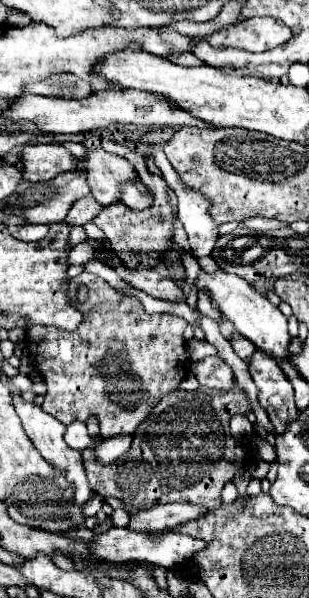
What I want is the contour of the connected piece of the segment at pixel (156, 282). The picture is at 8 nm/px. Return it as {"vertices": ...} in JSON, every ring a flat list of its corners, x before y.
{"vertices":[[109,256,107,262,127,284,151,294,153,298,185,300,183,290,173,280,161,276,157,270,129,270,123,266,123,260,117,256]]}

